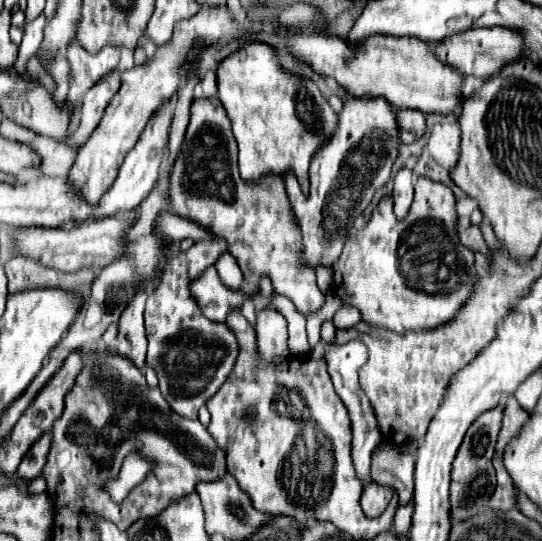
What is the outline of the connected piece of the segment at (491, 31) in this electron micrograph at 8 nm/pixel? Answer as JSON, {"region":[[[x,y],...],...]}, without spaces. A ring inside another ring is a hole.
{"region":[[[470,28],[460,34],[446,36],[440,44],[432,48],[434,56],[442,60],[442,64],[454,64],[462,76],[474,76],[474,78],[488,78],[492,74],[498,74],[506,64],[512,64],[518,60],[522,52],[524,38],[520,32],[510,28]]]}

